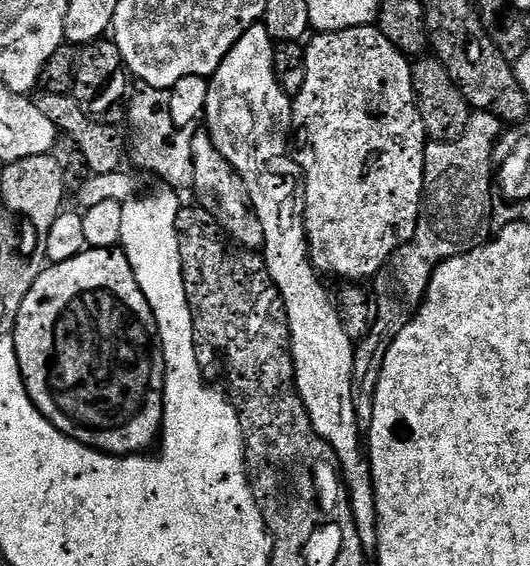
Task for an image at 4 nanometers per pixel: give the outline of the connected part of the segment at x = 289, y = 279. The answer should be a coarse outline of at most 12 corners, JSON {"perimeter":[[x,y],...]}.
{"perimeter":[[247,28],[203,122],[243,176],[285,305],[293,382],[377,545],[353,352],[309,259],[293,103]]}

